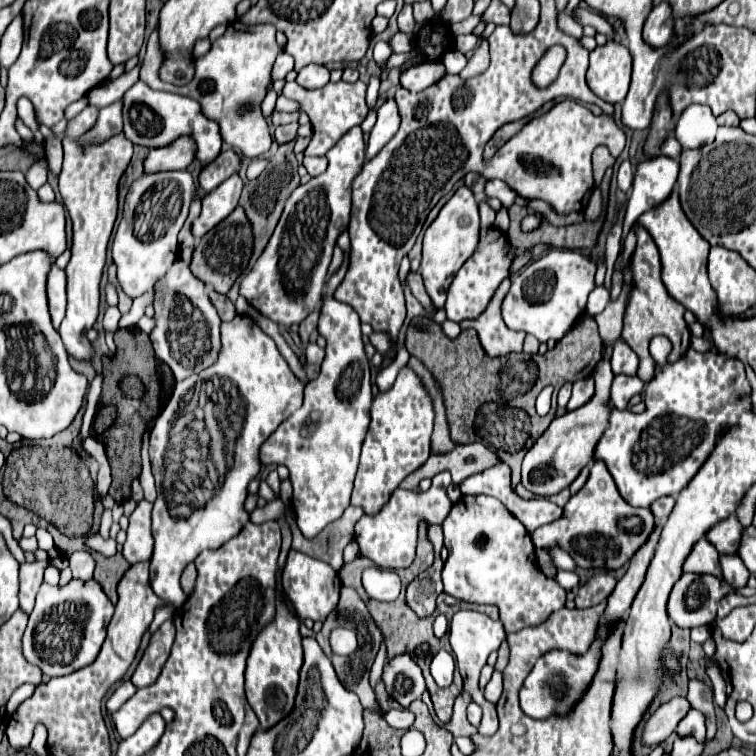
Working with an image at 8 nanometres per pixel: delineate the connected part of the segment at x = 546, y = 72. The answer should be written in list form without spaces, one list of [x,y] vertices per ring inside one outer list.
[[[551,47],[549,53],[543,55],[537,69],[533,69],[533,83],[537,87],[547,87],[557,78],[557,73],[565,61],[565,49],[563,47]]]

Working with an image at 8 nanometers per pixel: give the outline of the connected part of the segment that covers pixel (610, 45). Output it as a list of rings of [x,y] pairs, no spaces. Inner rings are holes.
[[[609,39],[591,51],[587,85],[591,91],[609,103],[621,103],[629,91],[633,57],[627,45]]]

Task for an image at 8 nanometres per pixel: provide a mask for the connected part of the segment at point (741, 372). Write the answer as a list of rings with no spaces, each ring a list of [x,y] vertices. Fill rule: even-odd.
[[[667,337],[651,341],[651,355],[661,365],[661,373],[645,387],[645,413],[635,415],[613,407],[609,429],[595,449],[595,459],[607,463],[621,497],[633,507],[651,507],[663,495],[679,495],[713,453],[721,433],[753,417],[745,365],[737,357],[725,357],[719,351],[699,353],[689,347],[679,361],[669,363],[669,353]],[[677,441],[695,443],[693,451],[679,461]]]

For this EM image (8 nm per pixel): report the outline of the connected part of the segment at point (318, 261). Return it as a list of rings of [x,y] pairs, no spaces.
[[[357,125],[351,131],[347,131],[341,137],[341,141],[327,153],[327,159],[329,159],[329,167],[323,175],[313,177],[309,183],[299,185],[291,193],[269,245],[265,247],[265,251],[259,257],[259,261],[255,263],[255,267],[243,279],[243,293],[241,295],[259,313],[263,313],[267,319],[275,321],[281,327],[291,327],[293,323],[301,323],[321,303],[321,293],[323,293],[323,285],[325,285],[325,279],[327,279],[327,269],[329,269],[329,263],[331,263],[335,241],[337,241],[339,233],[345,231],[347,225],[349,225],[351,183],[357,177],[357,173],[361,173],[361,167],[365,163],[365,141],[363,141],[361,127]]]

